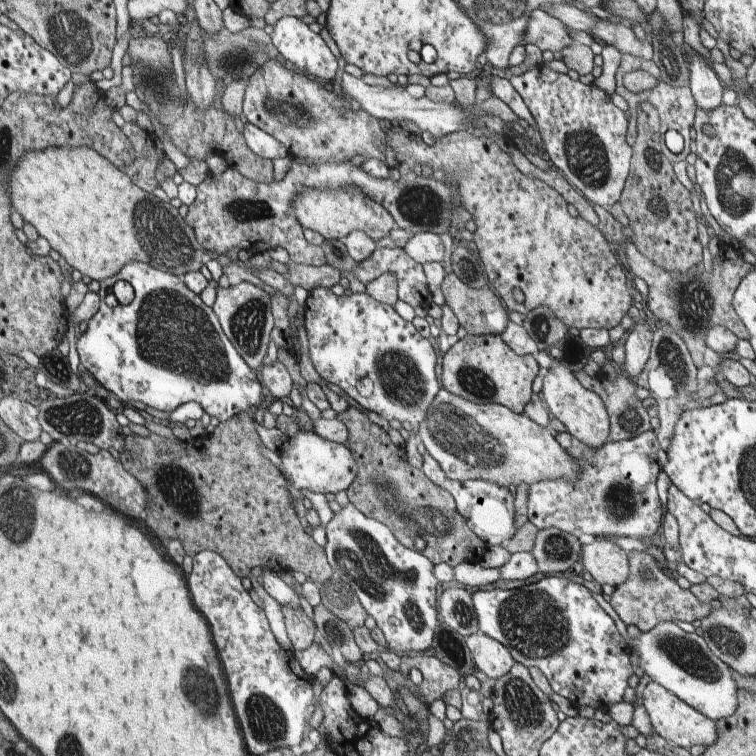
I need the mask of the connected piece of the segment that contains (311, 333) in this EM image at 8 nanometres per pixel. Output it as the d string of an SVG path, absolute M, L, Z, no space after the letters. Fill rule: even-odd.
M317 287L310 293L304 306L304 321L309 338L308 352L316 372L326 382L335 384L335 388L342 388L375 419L380 416L410 424L416 424L418 420L417 423L422 424L442 388L436 378L438 360L432 344L420 336L412 321L404 320L392 305L378 302L368 293L347 292L337 296L326 287Z

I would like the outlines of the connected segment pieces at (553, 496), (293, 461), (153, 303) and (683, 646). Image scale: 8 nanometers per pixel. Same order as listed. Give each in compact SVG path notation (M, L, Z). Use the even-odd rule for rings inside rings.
M653 429L631 439L610 441L600 449L584 447L583 458L578 459L581 466L581 476L571 483L564 479L553 481L540 481L531 484L528 488L528 500L526 502L527 518L539 530L556 527L562 532L582 536L629 536L642 539L644 536L652 536L663 522L662 513L665 512L656 491L656 480L661 470L658 463L658 452L661 444Z
M298 430L288 438L286 451L277 452L283 462L282 474L285 474L294 488L301 490L300 496L310 493L336 494L347 490L356 481L358 464L348 445L335 443L322 438L312 431Z
M130 261L114 276L100 281L98 294L101 298L98 312L88 321L86 331L75 338L75 347L81 370L92 374L102 392L113 392L117 405L118 402L122 402L124 406L142 402L146 406L172 412L178 406L194 400L202 406L204 412L218 418L220 422L262 405L262 384L222 330L216 311L213 307L206 306L200 296L182 282L179 275L150 263ZM118 280L129 282L136 290L136 298L129 304L119 303L116 308L108 308L104 298L111 293L112 286Z
M615 615L614 620L621 635L632 648L633 654L640 660L644 672L652 681L665 686L680 700L712 720L728 718L736 712L739 705L737 690L740 689L737 680L731 668L710 650L699 631L687 633L670 621L663 622L648 632L641 632L637 638L631 638L622 619Z

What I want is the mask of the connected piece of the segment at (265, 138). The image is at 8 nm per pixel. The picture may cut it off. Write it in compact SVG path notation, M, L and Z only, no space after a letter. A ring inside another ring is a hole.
M245 122L242 134L250 150L261 158L274 160L290 156L289 150L279 140L255 124Z

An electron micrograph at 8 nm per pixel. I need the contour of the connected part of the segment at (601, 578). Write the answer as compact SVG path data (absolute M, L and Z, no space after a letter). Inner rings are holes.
M599 539L580 548L583 571L590 572L598 584L617 587L629 577L629 554L614 542Z

